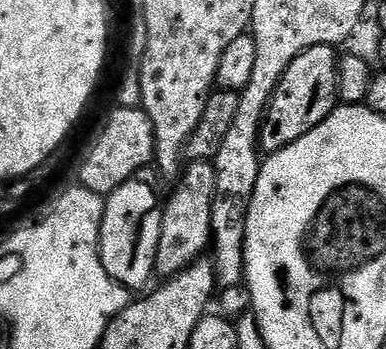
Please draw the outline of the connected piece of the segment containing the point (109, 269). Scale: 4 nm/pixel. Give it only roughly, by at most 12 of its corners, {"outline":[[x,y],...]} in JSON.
{"outline":[[149,174],[105,196],[98,252],[131,289],[155,278],[163,200]]}

